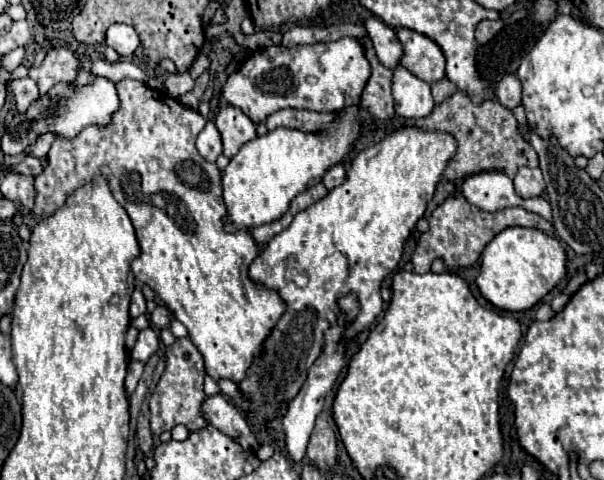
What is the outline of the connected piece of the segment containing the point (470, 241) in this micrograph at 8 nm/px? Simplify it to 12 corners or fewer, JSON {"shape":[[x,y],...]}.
{"shape":[[460,190],[432,212],[412,256],[416,274],[436,258],[472,266],[508,226],[552,224],[524,208],[490,212]]}

